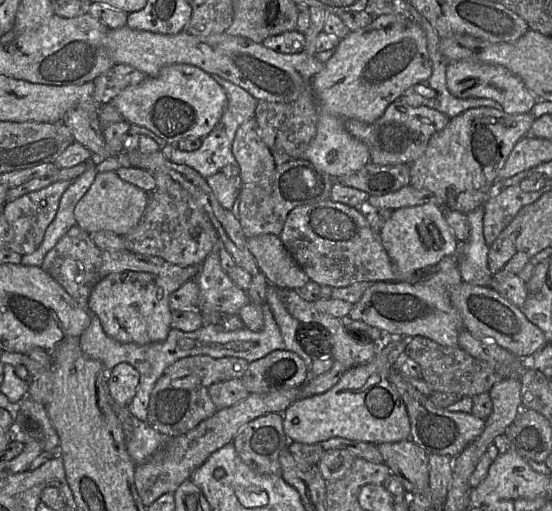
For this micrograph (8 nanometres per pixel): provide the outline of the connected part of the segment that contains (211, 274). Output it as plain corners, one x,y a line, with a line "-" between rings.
217,247
202,262
195,279
199,285
200,299
198,307
202,314
239,314
240,309
251,302
247,292
239,288
222,268

